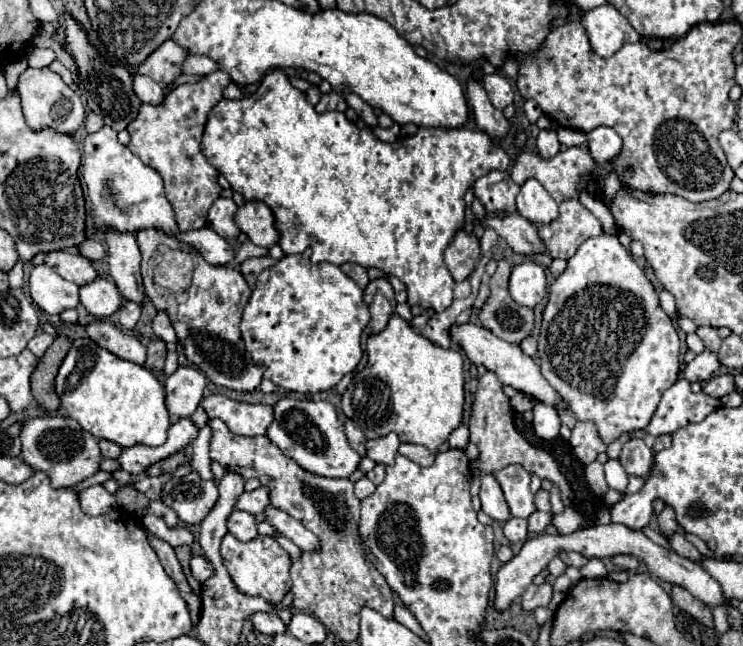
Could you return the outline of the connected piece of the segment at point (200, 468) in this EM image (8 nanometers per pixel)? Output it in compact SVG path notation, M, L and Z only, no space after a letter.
M205 424L199 432L199 436L193 440L193 458L191 458L191 466L193 470L199 472L201 478L205 480L213 480L213 474L211 474L211 458L209 458L209 440L211 440L211 428L209 424Z

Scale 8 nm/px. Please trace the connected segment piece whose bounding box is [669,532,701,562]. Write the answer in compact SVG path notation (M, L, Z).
M675 532L673 536L669 536L669 546L671 546L679 556L689 558L689 560L693 560L693 562L697 562L697 556L701 556L701 554L697 552L697 548L695 548L691 542L687 542L685 536L679 534L679 532Z

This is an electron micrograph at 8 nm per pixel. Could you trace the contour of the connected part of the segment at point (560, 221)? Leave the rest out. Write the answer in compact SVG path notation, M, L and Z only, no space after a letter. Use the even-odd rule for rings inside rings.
M568 199L559 204L559 218L547 226L537 224L537 232L547 244L551 258L569 260L581 242L603 234L603 229L577 199Z

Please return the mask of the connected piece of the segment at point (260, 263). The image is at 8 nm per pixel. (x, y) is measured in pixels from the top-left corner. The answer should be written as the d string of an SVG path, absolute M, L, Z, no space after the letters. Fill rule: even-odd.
M263 256L263 258L249 258L249 260L245 260L245 262L239 266L239 270L241 270L241 274L245 276L247 284L253 288L253 286L255 286L257 276L259 276L265 268L271 268L273 264L275 264L275 260L273 260L271 256Z

